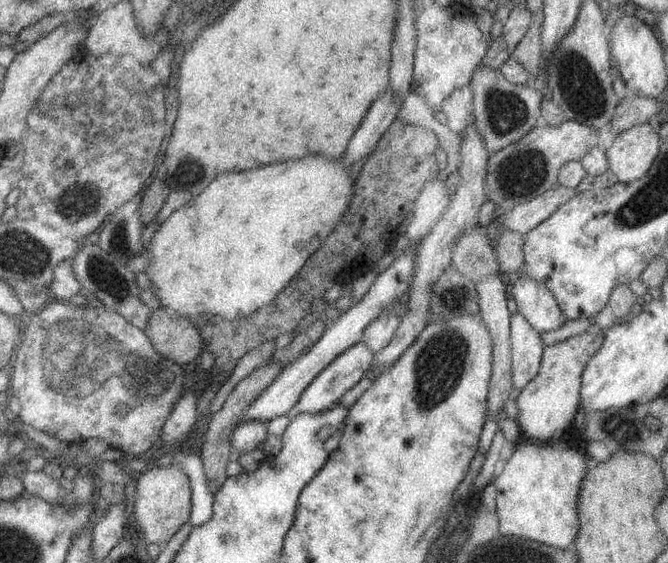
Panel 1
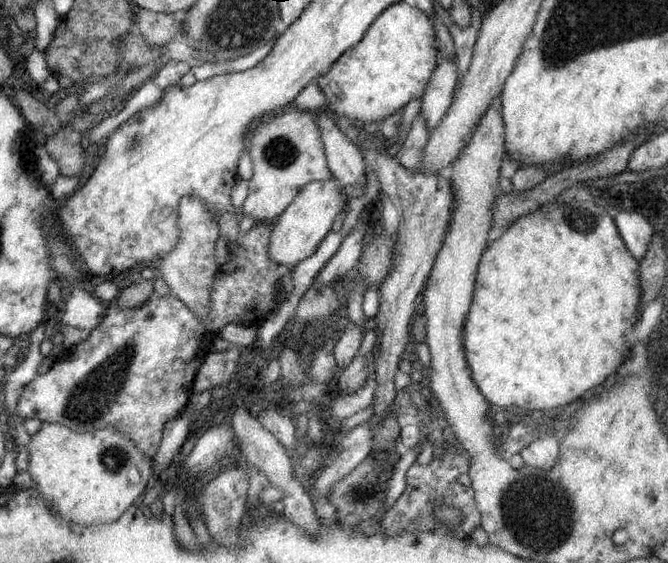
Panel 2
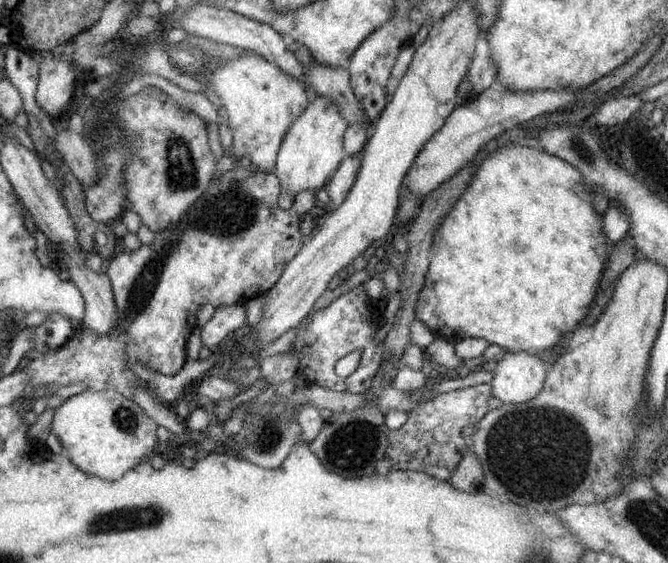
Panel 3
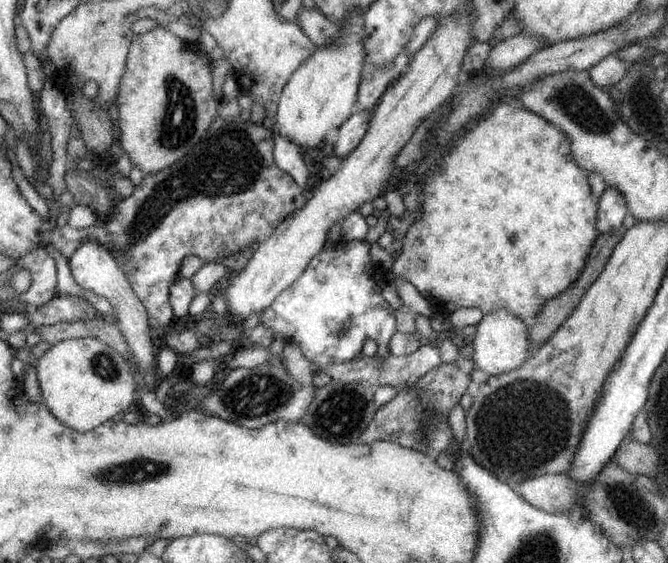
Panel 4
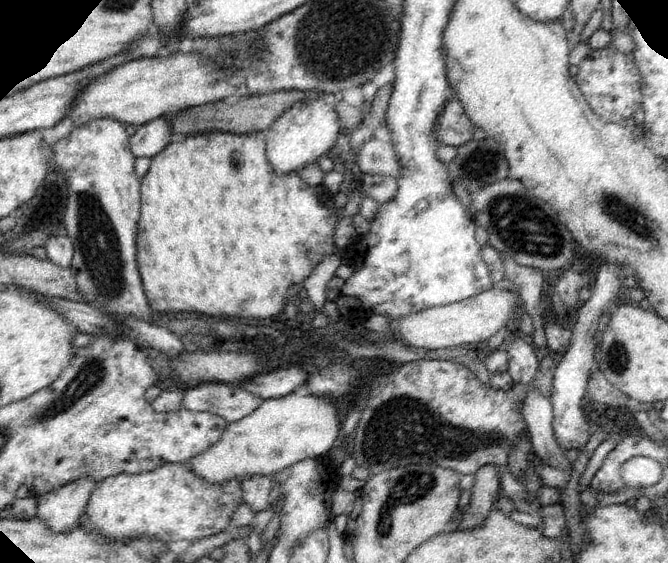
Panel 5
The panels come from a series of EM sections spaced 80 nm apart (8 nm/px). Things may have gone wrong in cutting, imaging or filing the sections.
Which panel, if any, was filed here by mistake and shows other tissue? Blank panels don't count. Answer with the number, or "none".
1

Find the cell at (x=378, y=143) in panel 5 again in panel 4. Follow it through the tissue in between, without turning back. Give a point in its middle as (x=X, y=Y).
(x=373, y=372)

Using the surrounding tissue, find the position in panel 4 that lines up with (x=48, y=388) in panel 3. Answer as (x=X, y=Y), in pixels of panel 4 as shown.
(x=29, y=334)

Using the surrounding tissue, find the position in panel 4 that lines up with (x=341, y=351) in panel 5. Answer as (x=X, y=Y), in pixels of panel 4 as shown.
(x=335, y=185)

